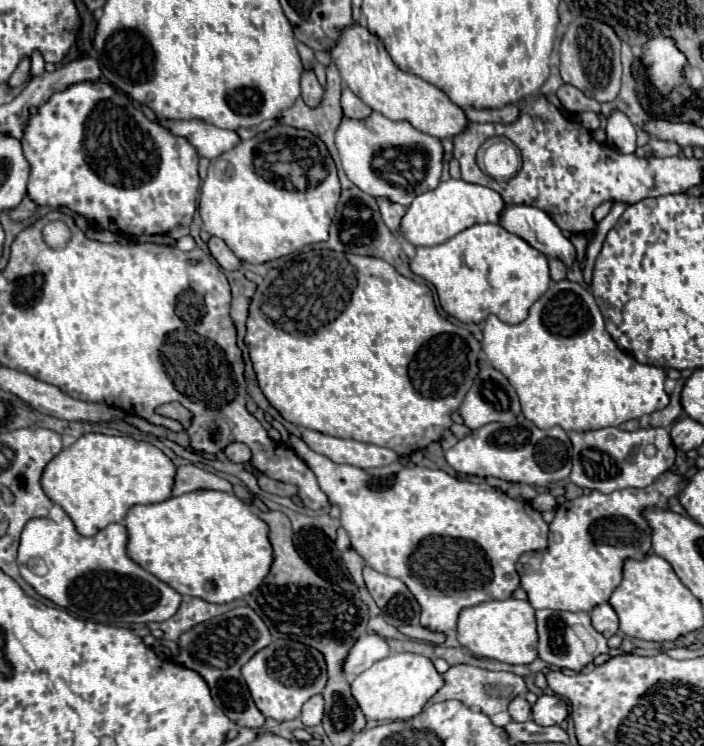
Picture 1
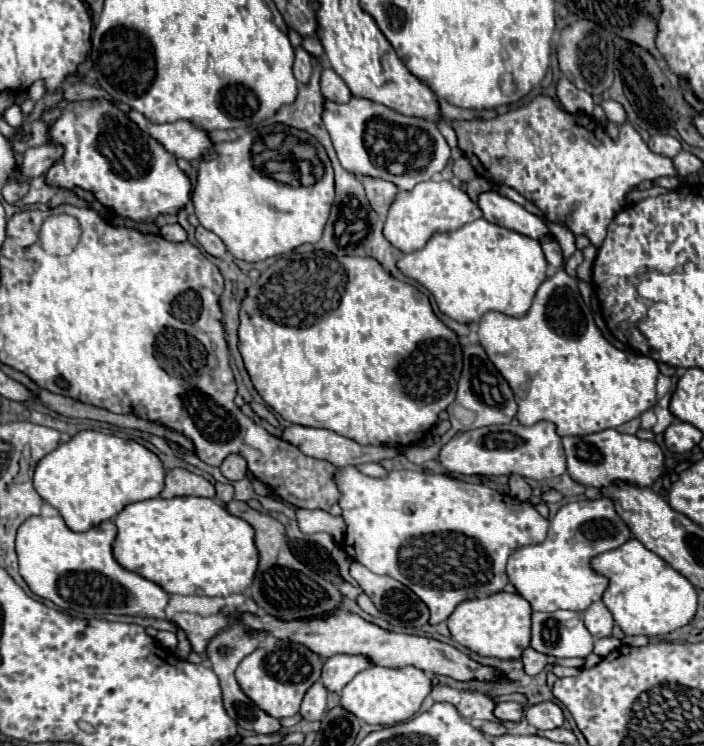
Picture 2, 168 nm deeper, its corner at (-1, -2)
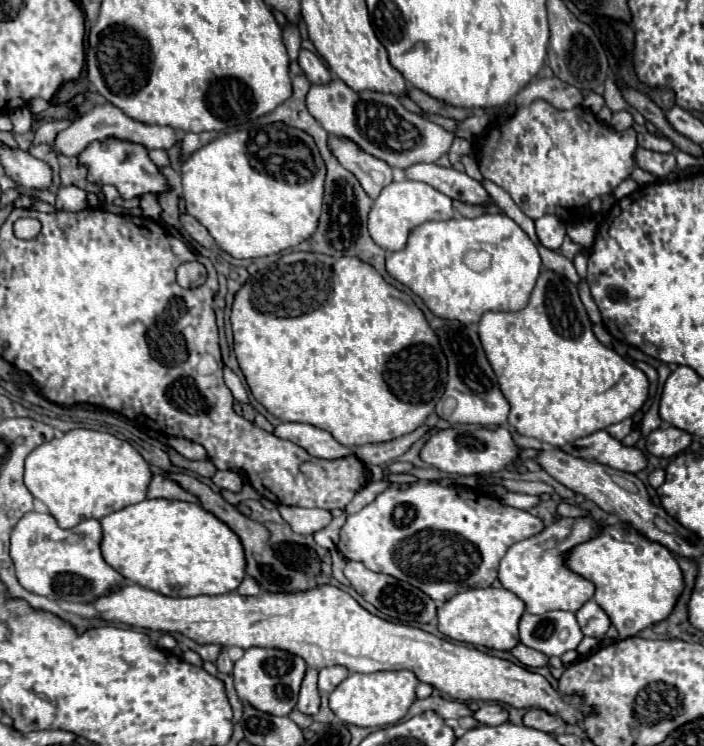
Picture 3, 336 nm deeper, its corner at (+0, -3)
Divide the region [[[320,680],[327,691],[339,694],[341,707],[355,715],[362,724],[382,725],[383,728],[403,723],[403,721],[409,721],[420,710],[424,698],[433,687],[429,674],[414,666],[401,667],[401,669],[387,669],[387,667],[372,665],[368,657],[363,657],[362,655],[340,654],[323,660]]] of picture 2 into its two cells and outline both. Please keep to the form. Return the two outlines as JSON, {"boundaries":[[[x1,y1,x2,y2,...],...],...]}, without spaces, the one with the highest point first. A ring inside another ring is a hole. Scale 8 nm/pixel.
{"boundaries":[[[333,655,323,660,321,683,327,691,339,694,356,674,364,671,369,665,371,663,368,657,362,655]],[[371,664,341,689,339,704,345,711,355,715,362,724,382,725,385,728,409,721,415,716,432,687,429,674,414,666,387,669]]]}

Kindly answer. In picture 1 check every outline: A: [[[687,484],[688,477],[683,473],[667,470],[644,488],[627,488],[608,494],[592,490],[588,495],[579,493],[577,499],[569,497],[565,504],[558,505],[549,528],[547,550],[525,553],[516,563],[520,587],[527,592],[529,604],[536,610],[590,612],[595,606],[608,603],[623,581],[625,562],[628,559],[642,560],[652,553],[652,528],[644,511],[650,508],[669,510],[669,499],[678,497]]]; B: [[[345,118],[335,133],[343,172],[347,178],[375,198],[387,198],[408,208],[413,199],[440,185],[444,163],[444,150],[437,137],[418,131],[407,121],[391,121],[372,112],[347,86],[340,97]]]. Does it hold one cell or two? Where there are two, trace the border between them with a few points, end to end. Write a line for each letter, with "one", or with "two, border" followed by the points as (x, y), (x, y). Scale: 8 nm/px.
A: one
B: two, border (372, 113), (362, 120), (345, 118)

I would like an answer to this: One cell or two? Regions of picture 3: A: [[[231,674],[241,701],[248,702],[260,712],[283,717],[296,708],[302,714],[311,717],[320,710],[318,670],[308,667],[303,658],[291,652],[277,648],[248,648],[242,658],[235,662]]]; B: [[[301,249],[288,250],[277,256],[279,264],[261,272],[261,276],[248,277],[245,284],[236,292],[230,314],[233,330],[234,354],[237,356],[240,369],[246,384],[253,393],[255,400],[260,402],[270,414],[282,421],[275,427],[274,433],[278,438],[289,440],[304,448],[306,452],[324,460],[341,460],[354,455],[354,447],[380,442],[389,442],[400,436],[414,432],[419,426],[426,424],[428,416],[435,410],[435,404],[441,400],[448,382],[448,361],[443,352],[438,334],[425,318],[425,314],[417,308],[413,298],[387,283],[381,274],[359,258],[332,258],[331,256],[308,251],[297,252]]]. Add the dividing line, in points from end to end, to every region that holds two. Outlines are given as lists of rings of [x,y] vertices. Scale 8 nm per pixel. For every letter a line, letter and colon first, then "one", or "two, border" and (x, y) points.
A: two, border (308, 667), (300, 683), (296, 707)
B: two, border (282, 423), (294, 421), (316, 425), (328, 431), (340, 443), (352, 448)

